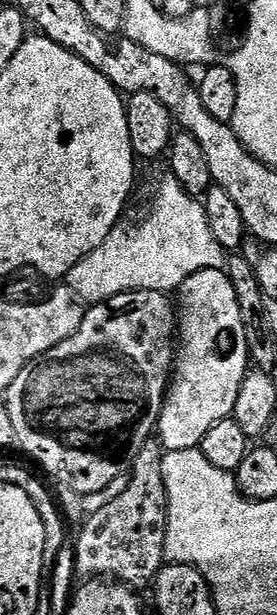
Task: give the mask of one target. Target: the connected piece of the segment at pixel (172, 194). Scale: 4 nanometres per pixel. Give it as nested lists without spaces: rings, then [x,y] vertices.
[[[164,177],[139,227],[113,228],[93,253],[73,265],[65,279],[84,304],[94,305],[130,291],[174,292],[193,273],[210,267],[226,268],[228,258],[228,252],[209,233],[202,202],[181,189],[175,179]]]

